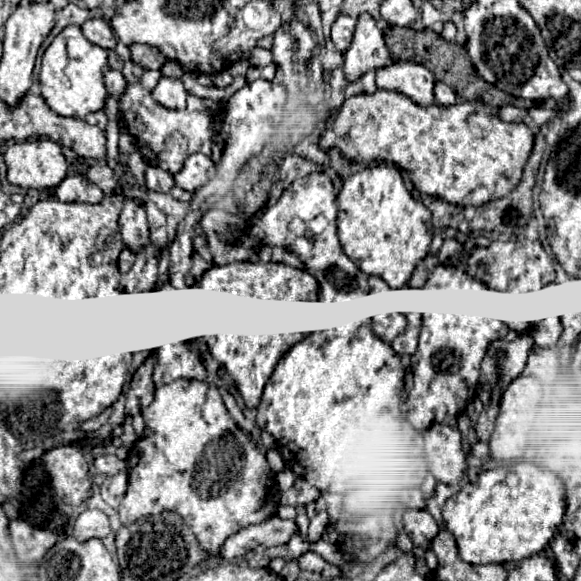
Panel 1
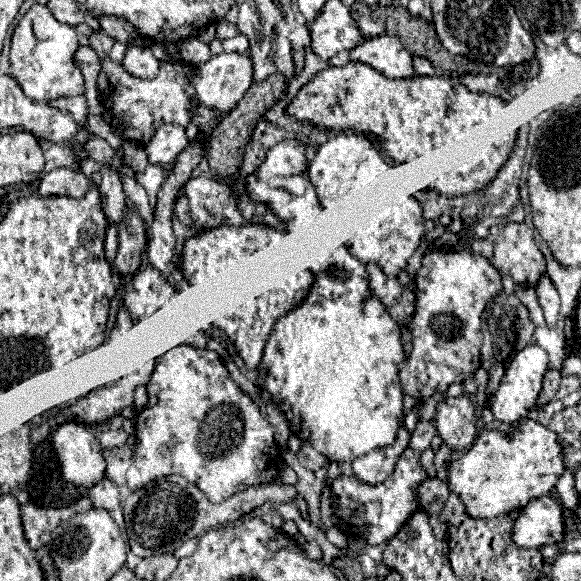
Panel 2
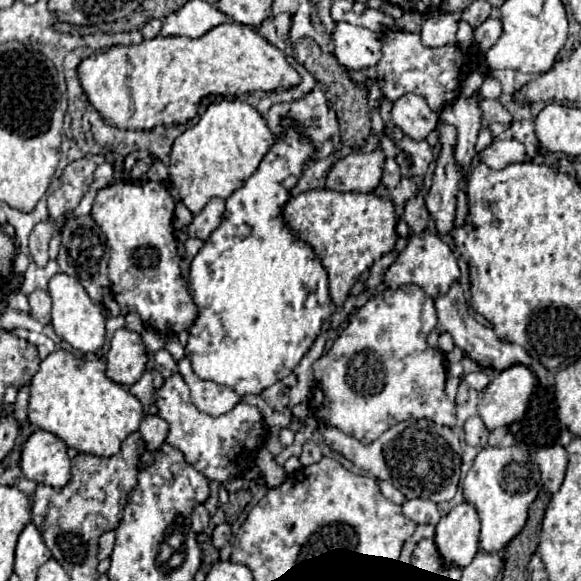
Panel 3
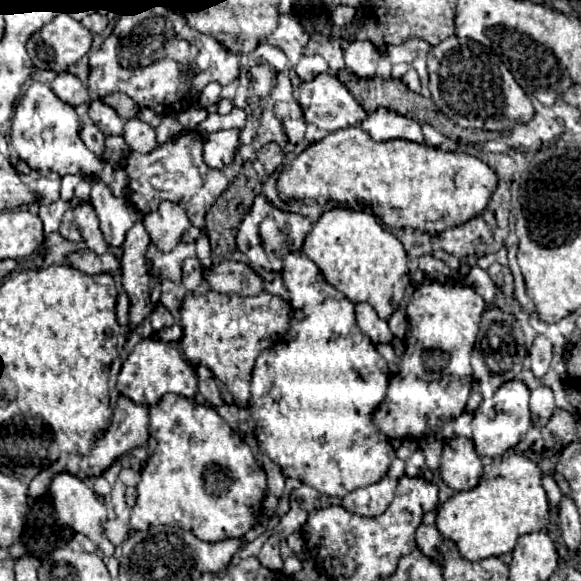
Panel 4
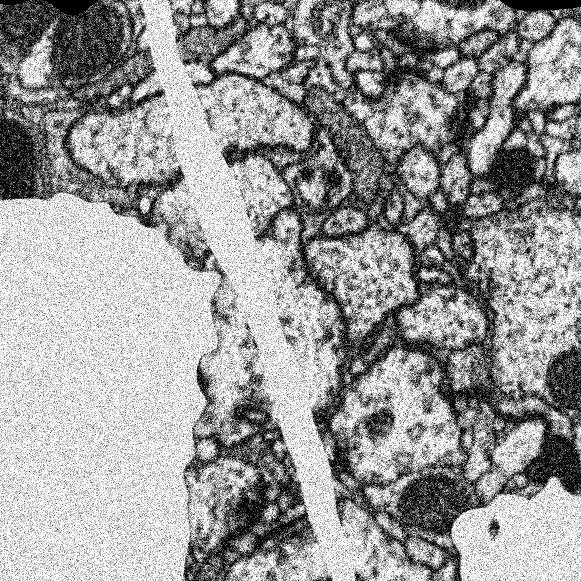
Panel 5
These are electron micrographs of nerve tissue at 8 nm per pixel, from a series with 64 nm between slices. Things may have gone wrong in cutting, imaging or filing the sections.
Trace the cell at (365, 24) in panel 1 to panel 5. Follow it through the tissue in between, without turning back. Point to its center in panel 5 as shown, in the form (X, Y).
(263, 49)

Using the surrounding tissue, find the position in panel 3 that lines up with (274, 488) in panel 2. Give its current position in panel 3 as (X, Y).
(311, 427)

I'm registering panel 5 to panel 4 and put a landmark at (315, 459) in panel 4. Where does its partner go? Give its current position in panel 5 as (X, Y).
(250, 411)

